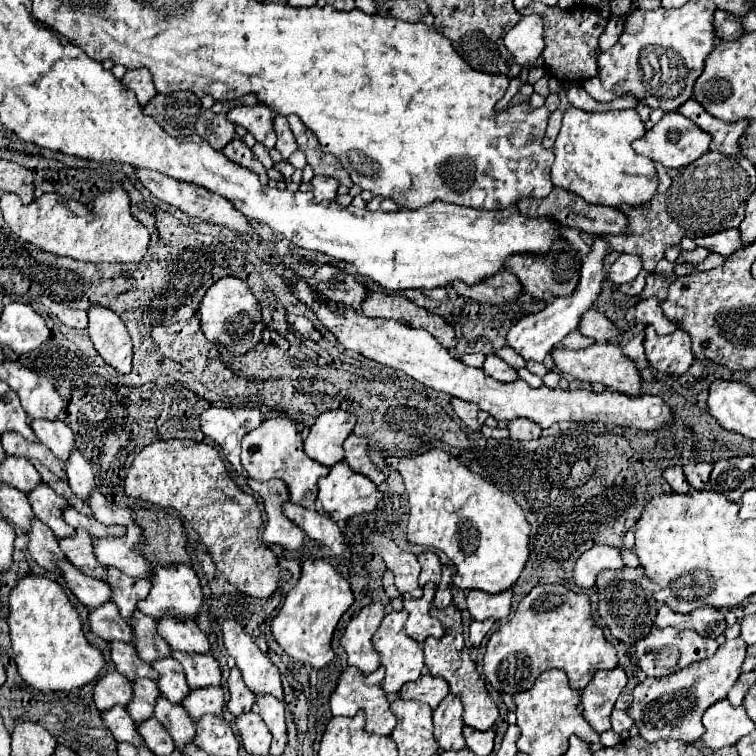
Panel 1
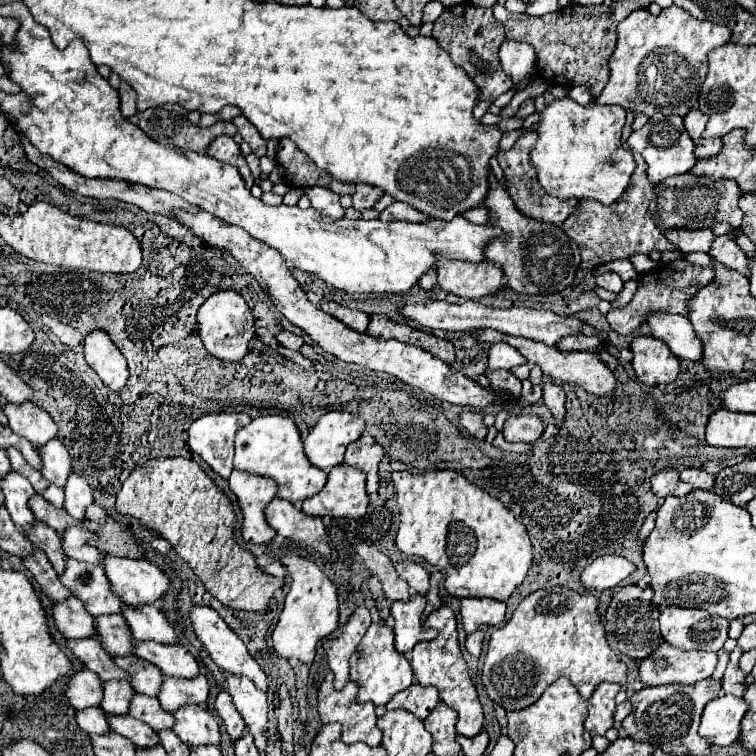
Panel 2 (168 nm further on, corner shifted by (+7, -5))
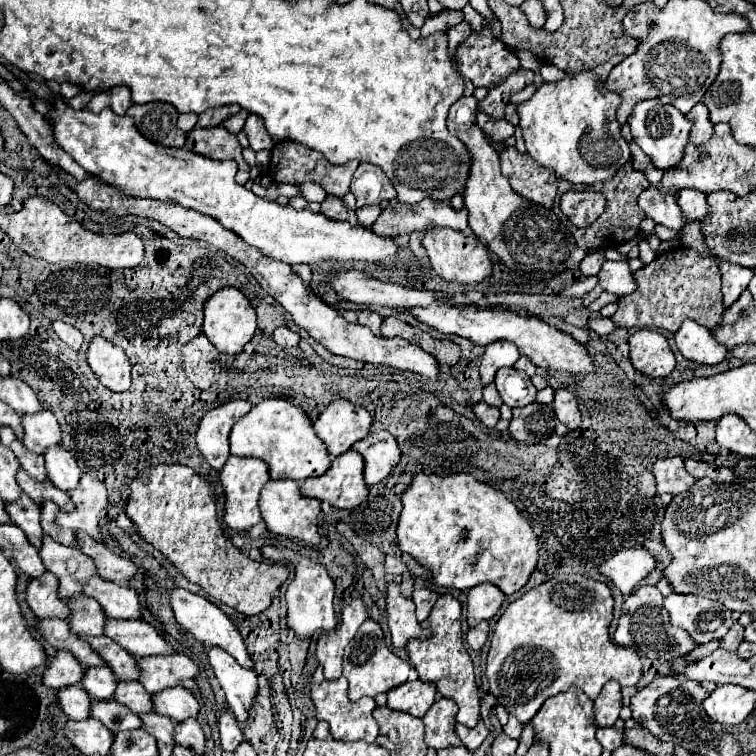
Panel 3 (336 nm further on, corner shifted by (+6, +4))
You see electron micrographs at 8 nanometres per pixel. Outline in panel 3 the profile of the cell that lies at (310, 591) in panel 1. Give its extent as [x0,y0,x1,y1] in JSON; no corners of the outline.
[262,545,338,639]

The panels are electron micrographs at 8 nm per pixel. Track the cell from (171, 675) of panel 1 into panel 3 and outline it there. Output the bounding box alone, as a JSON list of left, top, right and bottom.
[84,635,140,681]

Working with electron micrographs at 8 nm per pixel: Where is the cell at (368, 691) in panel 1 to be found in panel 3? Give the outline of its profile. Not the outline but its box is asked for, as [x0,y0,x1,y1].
[310,667,378,743]

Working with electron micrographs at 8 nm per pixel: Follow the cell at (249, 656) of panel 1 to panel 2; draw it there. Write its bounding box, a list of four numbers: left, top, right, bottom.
[189,604,267,690]

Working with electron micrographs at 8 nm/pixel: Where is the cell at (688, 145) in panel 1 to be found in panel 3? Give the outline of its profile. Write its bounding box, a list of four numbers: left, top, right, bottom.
[628,99,692,171]

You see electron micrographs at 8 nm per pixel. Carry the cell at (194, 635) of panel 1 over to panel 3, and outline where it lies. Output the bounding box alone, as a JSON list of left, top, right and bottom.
[84,577,142,619]

